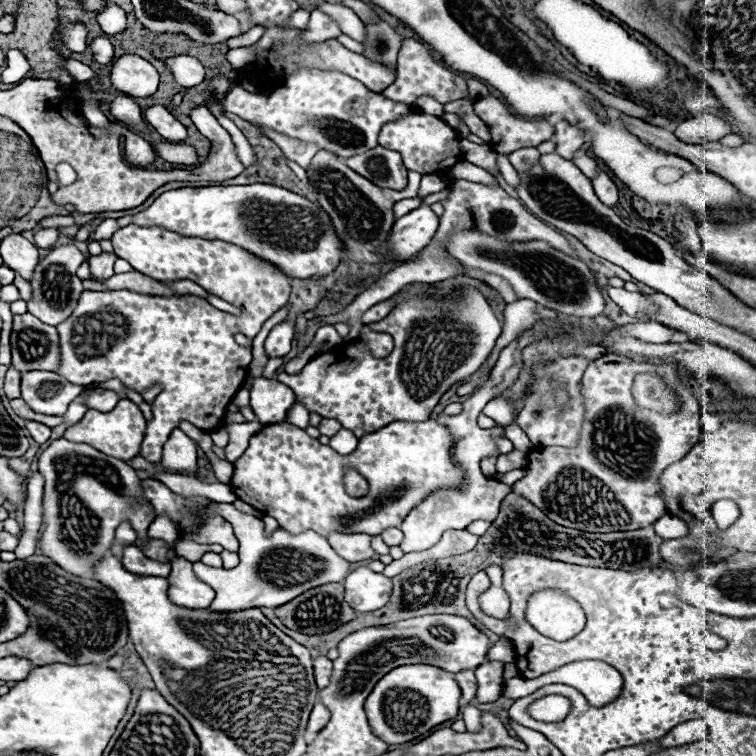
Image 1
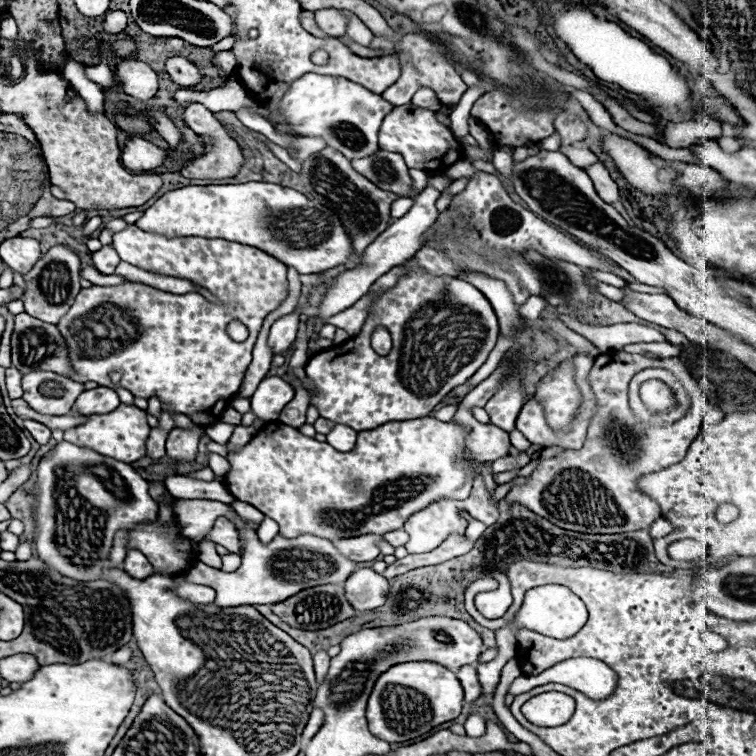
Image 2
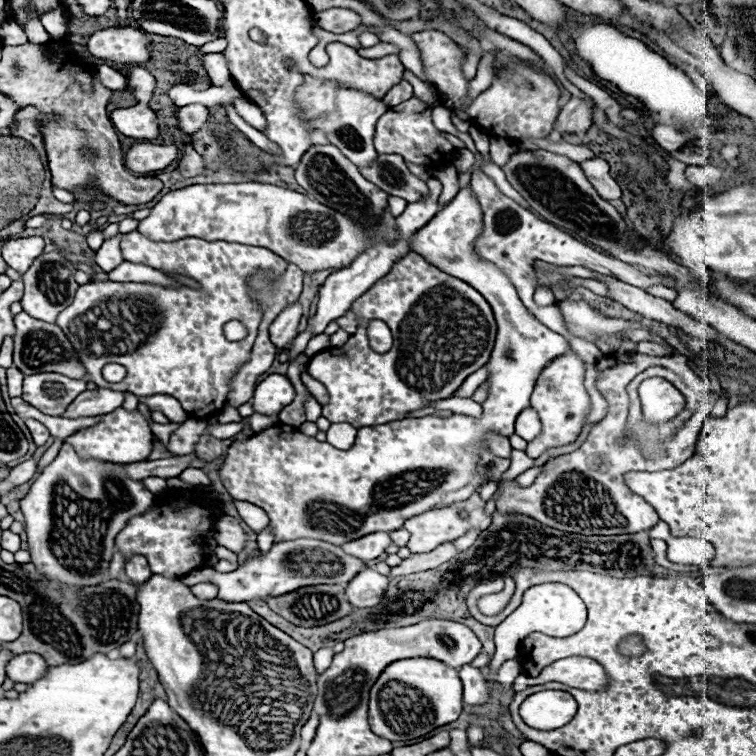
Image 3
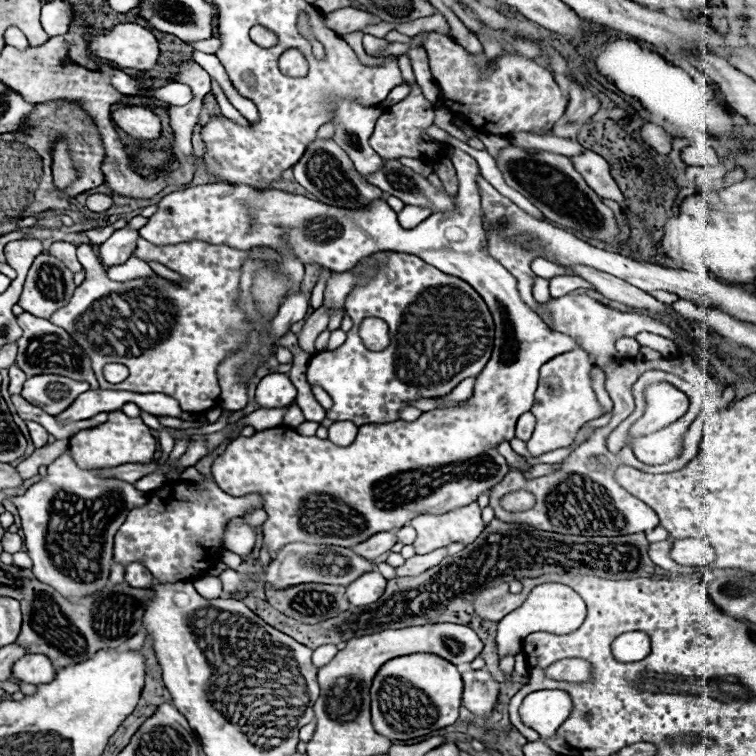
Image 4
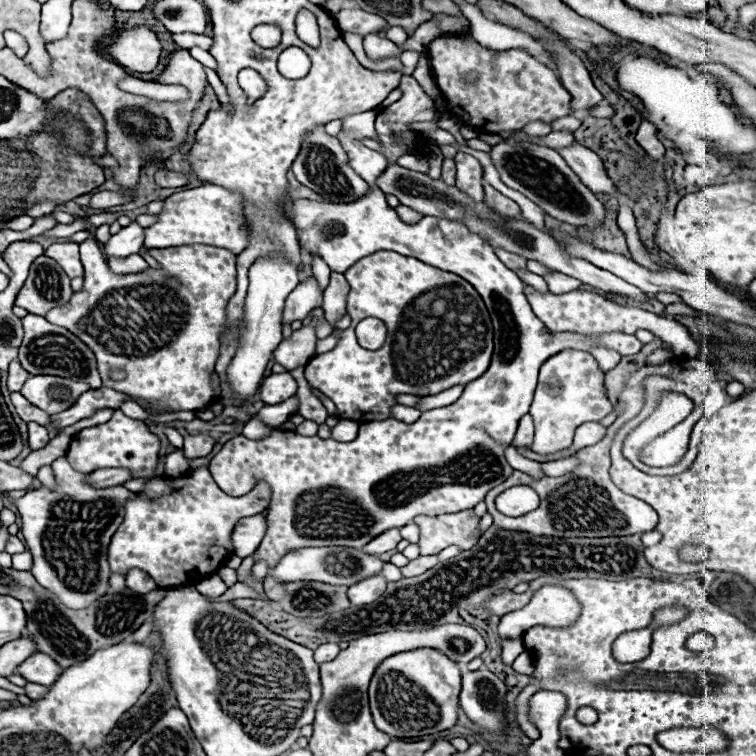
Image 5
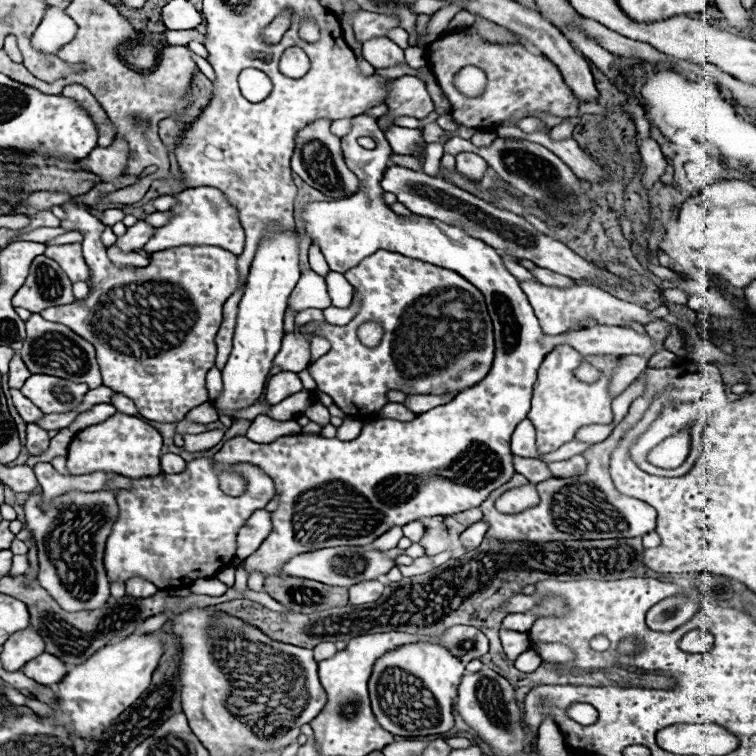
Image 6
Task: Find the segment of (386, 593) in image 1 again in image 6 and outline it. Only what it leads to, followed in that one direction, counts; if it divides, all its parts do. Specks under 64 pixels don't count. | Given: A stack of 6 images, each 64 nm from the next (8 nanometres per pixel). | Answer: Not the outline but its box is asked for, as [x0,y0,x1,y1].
[348,580,384,604]

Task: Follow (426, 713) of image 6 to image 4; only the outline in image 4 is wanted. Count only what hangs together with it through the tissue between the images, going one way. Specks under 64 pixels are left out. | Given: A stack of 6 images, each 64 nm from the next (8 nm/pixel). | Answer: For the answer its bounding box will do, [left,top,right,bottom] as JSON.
[370,654,462,740]

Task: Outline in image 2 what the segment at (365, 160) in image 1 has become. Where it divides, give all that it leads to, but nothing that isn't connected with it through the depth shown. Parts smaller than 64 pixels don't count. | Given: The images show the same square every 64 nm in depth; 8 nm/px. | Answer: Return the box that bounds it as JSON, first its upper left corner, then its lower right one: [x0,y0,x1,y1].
[352,150,412,194]

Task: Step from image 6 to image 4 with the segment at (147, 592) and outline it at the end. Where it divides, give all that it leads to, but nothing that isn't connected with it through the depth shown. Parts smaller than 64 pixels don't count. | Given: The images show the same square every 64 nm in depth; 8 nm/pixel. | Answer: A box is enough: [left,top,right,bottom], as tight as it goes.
[126,562,152,588]

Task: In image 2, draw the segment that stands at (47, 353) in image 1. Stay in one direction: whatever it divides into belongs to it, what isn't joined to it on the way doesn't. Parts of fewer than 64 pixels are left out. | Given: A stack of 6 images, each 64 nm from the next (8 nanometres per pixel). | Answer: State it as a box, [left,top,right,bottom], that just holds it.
[12,312,72,376]

